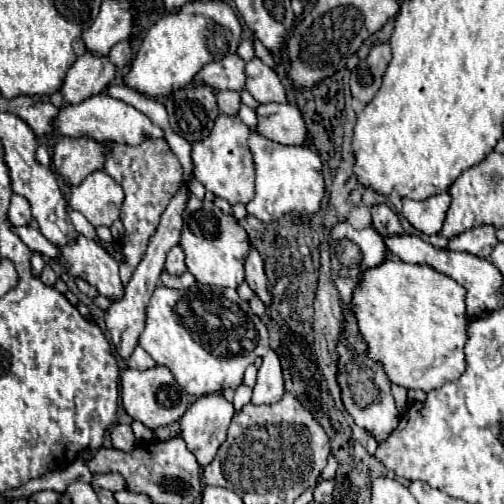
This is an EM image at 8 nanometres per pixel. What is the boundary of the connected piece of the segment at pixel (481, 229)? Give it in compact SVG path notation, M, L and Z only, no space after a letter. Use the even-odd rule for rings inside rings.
M476 226L460 236L450 238L448 248L468 252L468 254L474 254L478 258L488 258L492 248L498 244L494 232L496 232L494 226Z

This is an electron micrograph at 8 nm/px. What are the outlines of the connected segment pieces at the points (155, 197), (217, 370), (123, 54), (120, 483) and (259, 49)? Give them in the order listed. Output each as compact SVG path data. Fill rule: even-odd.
M144 140L138 146L128 146L128 144L116 144L116 142L106 142L106 172L122 184L126 198L122 204L122 214L120 220L126 228L126 234L122 238L122 262L120 262L120 280L122 286L130 282L130 276L134 268L138 266L148 238L154 234L154 228L158 226L158 220L162 212L166 210L166 204L178 194L182 182L184 182L184 170L166 140Z
M198 282L186 290L166 286L158 286L154 290L146 308L146 328L140 334L140 346L154 358L156 364L168 366L176 382L192 396L222 392L228 386L238 388L246 366L270 350L266 324L250 310L248 302L242 300L234 288L206 286Z
M130 40L118 42L118 44L110 50L110 60L116 64L116 68L128 66L130 60L132 60L132 44L130 44Z
M98 474L98 476L92 476L92 488L106 488L106 490L124 490L126 484L124 484L124 478L120 474Z
M254 40L255 56L261 59L266 65L268 65L274 72L276 72L276 64L269 50L258 40Z

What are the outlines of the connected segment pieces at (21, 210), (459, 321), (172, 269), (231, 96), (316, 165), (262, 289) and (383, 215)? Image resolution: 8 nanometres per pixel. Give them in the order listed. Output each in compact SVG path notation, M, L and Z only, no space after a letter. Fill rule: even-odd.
M18 194L12 196L10 210L8 210L8 220L14 226L26 226L32 220L32 216L30 216L30 204L28 204L28 200L24 196L18 196Z
M388 256L382 264L374 266L374 268L368 268L364 272L360 272L360 278L358 278L358 284L352 292L352 300L350 300L350 306L348 310L356 316L358 320L358 332L362 336L362 340L366 342L366 354L372 362L380 362L384 366L384 372L388 376L388 380L392 384L398 384L398 386L404 386L404 388L420 388L424 392L430 392L434 388L440 388L444 382L454 382L458 380L458 376L464 372L466 368L466 360L464 360L464 342L466 342L466 326L468 326L468 320L466 320L466 306L464 306L464 294L466 290L462 286L458 286L450 276L446 274L440 274L436 272L434 268L430 268L428 264L408 264L408 262L402 262L400 258L394 258L394 256Z
M174 246L174 252L168 252L166 264L164 264L164 272L168 272L170 276L180 276L180 274L186 272L184 256L182 256L182 250L178 246Z
M220 90L216 94L218 98L218 108L222 114L238 114L240 108L240 92L234 90Z
M250 136L250 150L256 166L256 196L246 204L248 214L260 218L262 222L278 220L288 212L316 214L324 198L324 176L322 176L322 158L310 148L284 146L270 138Z
M250 244L250 250L248 250L248 256L246 256L246 262L244 262L244 272L246 272L246 282L250 284L250 288L262 298L264 304L270 304L268 282L266 282L262 258L252 244Z
M374 204L370 208L372 212L372 222L374 228L382 234L382 236L392 236L392 234L402 234L402 226L398 222L398 216L386 206L386 204Z

